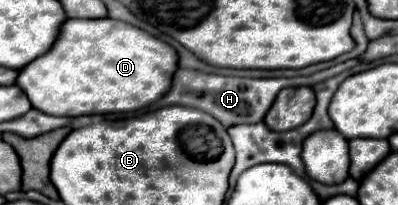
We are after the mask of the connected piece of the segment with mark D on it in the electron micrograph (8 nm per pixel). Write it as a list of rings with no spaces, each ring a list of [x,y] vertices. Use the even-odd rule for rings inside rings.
[[[110,17],[66,19],[52,49],[28,63],[16,85],[24,89],[34,109],[48,115],[104,115],[144,109],[168,93],[178,53],[158,37]]]

